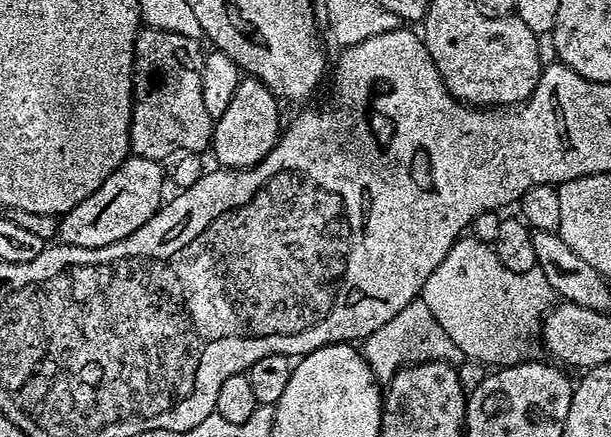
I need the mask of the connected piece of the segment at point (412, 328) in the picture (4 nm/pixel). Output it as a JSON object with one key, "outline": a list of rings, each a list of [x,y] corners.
{"outline":[[[417,301],[406,305],[398,317],[392,317],[382,325],[382,329],[374,329],[368,338],[363,340],[362,354],[368,368],[374,372],[377,380],[387,381],[402,367],[410,367],[413,363],[451,363],[459,364],[462,354],[458,345],[446,335],[442,326],[434,319],[430,309]]]}

